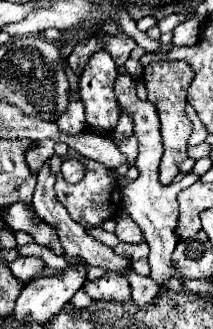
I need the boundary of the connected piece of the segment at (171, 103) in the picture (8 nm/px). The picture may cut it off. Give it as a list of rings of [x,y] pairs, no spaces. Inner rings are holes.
[[[170,60],[150,62],[148,66],[144,66],[142,80],[148,90],[148,100],[156,106],[158,118],[162,124],[160,130],[162,130],[162,140],[164,140],[164,156],[160,162],[160,182],[168,186],[172,184],[174,176],[180,172],[180,164],[186,160],[188,156],[186,152],[190,148],[188,138],[192,134],[192,124],[184,112],[184,106],[186,106],[186,88],[192,80],[192,68],[188,68],[186,62],[170,62]]]

